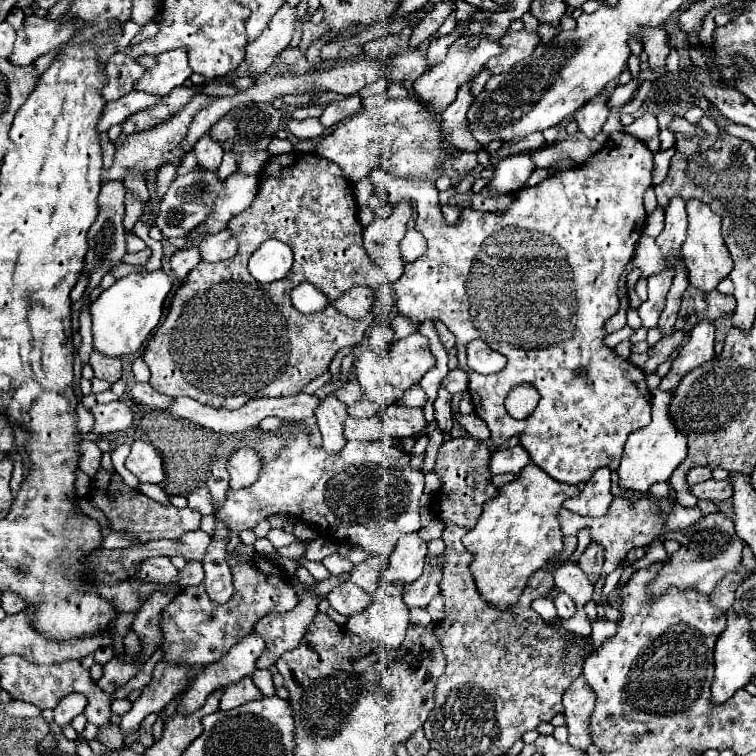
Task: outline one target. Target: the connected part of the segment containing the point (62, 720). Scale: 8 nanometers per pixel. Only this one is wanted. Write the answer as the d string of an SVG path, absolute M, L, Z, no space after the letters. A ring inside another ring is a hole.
M69 695L65 699L59 701L59 705L53 709L55 713L55 723L57 725L65 725L65 723L71 723L73 717L81 715L87 707L87 701L85 701L85 695Z

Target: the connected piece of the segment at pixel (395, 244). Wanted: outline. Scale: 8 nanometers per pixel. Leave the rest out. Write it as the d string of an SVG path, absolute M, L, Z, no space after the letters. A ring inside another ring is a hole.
M411 199L399 201L393 205L393 213L385 219L377 219L373 225L369 225L363 231L363 243L365 249L369 253L369 257L381 265L381 267L389 267L389 265L401 265L401 257L399 257L399 241L403 239L405 231L407 231L407 221L413 215L413 205ZM373 243L381 245L381 249L377 249L377 253L373 253Z

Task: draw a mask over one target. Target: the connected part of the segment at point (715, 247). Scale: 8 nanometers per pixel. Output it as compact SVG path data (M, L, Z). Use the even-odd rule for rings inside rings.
M691 199L687 203L687 213L689 213L689 229L687 229L687 241L681 247L681 259L687 269L687 279L689 285L697 287L703 293L713 291L725 277L729 277L733 269L733 261L729 257L729 251L723 243L721 235L721 217L709 209L709 205Z

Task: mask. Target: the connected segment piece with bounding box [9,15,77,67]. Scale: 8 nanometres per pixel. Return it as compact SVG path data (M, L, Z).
M25 17L23 27L17 31L15 49L9 61L13 65L31 65L39 55L49 53L53 47L67 43L75 35L73 23L59 23L45 17Z

